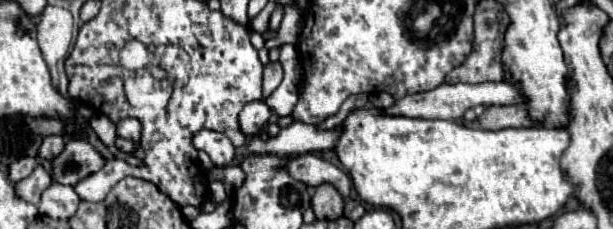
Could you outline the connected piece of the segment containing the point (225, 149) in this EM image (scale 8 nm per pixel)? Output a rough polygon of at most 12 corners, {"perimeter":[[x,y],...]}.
{"perimeter":[[214,130],[192,136],[196,150],[204,150],[216,166],[234,158],[232,142]]}

